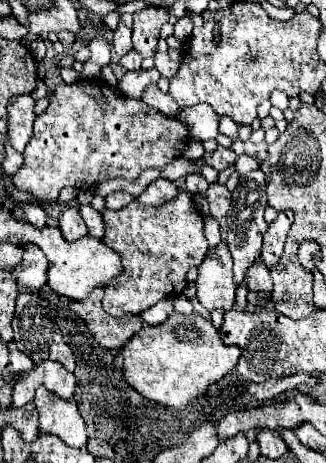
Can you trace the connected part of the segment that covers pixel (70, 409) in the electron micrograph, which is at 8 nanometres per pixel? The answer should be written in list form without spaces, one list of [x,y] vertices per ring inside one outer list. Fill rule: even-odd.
[[[40,385],[36,389],[36,397],[34,397],[36,409],[40,413],[40,431],[48,431],[58,435],[62,441],[66,441],[66,445],[72,447],[84,447],[88,435],[78,431],[82,429],[82,415],[78,411],[76,401],[64,401],[62,397],[50,393],[44,385]]]

